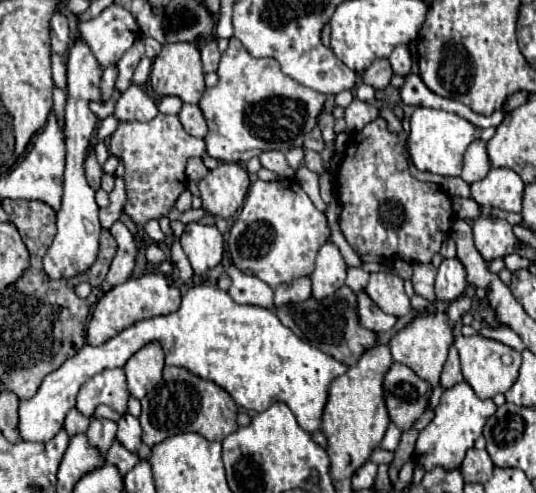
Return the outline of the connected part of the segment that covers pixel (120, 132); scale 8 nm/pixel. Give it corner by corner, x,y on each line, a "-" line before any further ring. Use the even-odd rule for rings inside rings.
157,114
149,122
121,122
117,130
109,138
109,152
119,156
125,164
125,192
127,192
127,204
123,212
133,220
135,226
145,226
149,220
159,220
161,216
169,216
169,210
175,208
177,198
185,192
187,188
187,176
185,176
185,164
191,156
195,154
205,154
205,142
201,138
189,136
177,116
167,116
167,114

